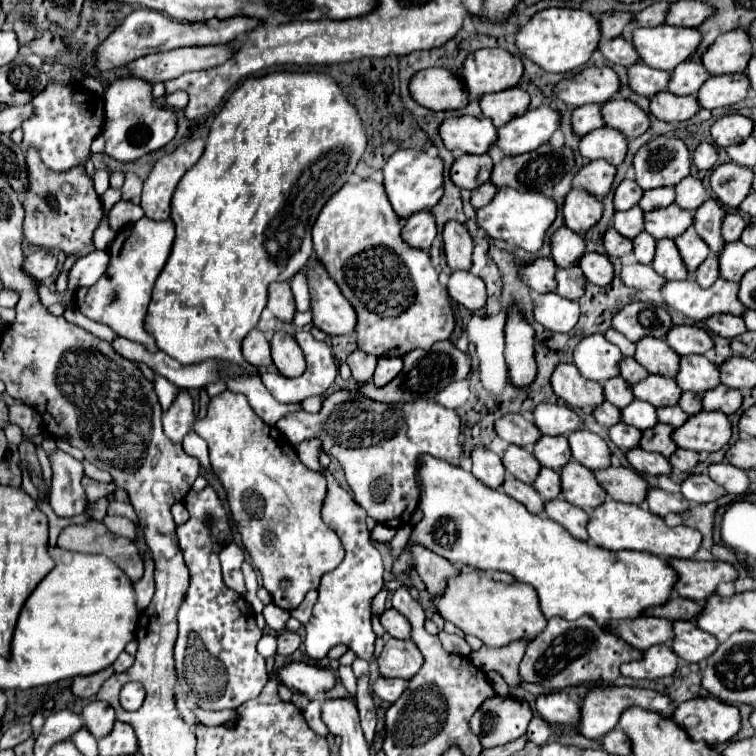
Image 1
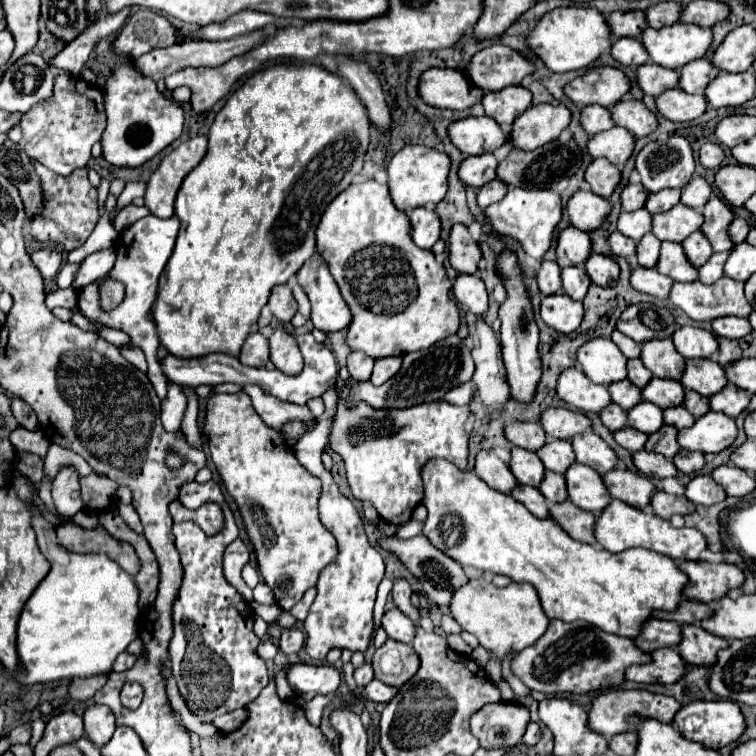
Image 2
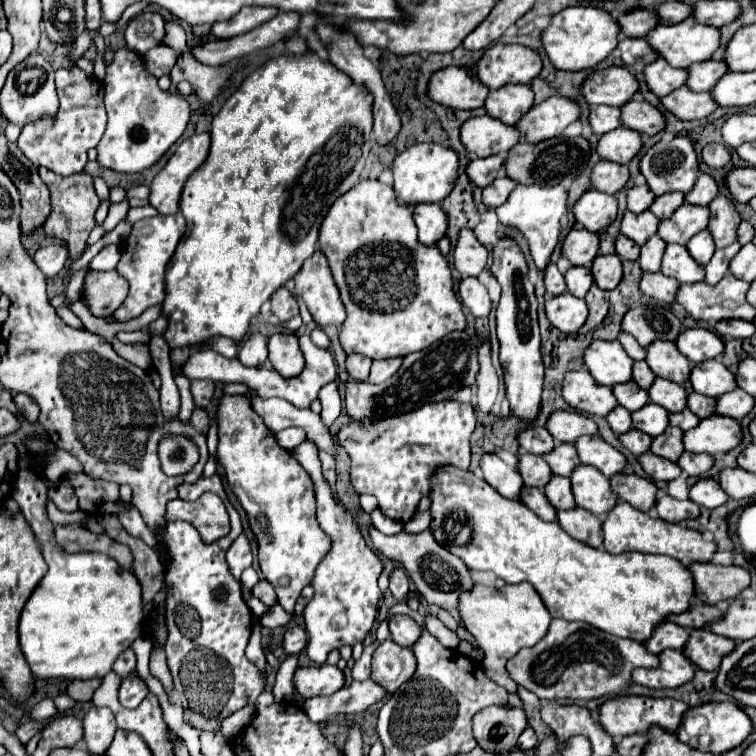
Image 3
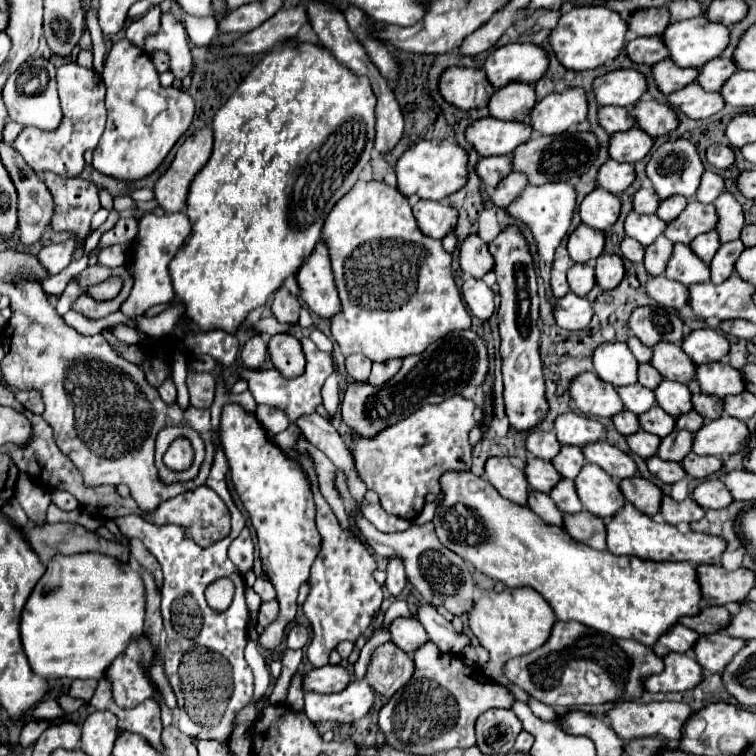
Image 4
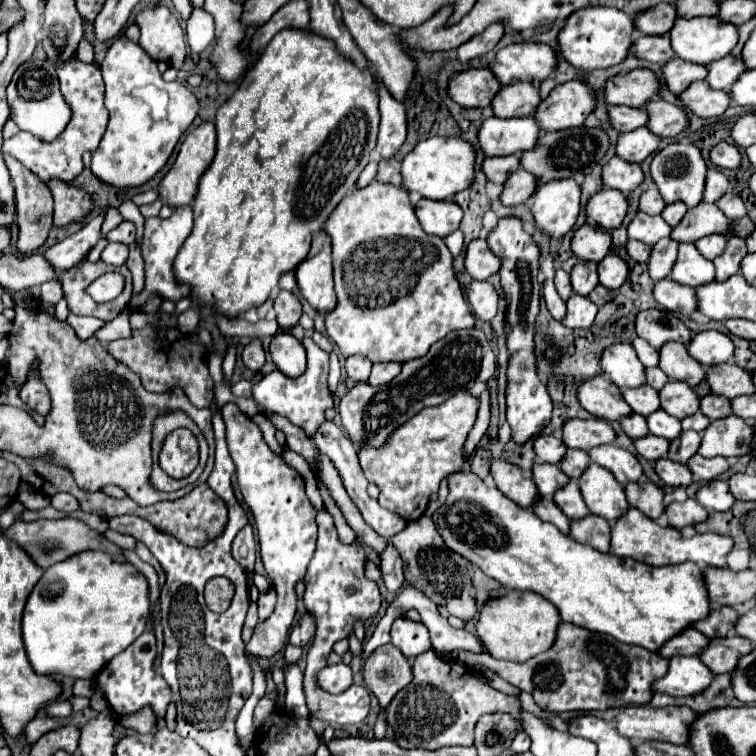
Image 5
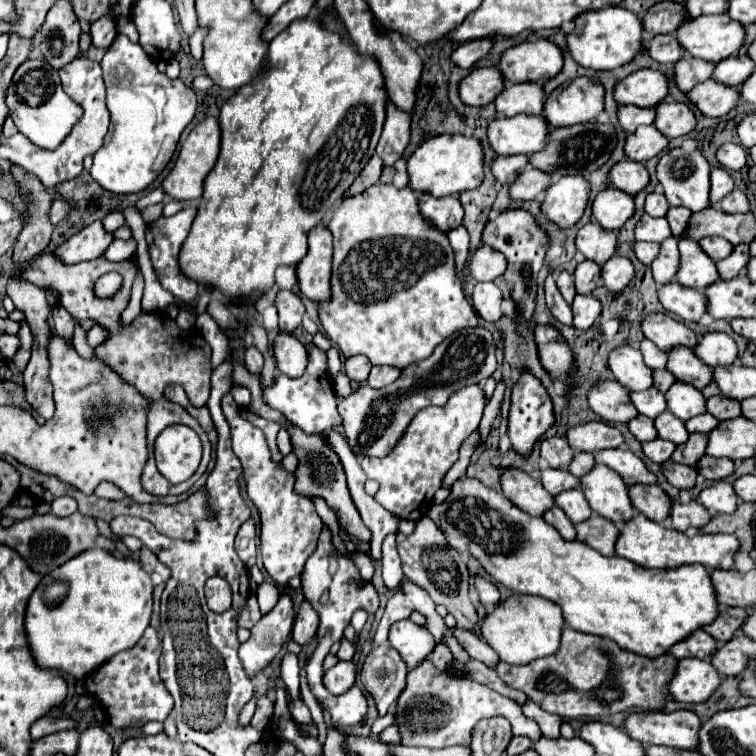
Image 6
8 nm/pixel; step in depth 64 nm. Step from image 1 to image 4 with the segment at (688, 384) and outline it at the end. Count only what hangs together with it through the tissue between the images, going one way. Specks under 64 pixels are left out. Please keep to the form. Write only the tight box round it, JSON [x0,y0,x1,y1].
[698,362,746,398]

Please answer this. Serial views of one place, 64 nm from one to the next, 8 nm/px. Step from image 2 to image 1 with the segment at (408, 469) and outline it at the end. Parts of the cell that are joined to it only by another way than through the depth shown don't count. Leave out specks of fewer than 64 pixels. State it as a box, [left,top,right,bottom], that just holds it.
[276,390,462,528]

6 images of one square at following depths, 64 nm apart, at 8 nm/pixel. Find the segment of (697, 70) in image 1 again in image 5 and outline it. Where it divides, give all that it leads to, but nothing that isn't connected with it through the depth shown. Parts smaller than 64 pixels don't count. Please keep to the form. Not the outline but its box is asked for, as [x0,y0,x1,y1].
[706,56,746,90]

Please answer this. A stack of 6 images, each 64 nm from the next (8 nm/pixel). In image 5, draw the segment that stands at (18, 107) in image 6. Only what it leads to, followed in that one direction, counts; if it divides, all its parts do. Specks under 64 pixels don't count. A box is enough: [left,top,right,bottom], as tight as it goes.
[8,60,72,142]

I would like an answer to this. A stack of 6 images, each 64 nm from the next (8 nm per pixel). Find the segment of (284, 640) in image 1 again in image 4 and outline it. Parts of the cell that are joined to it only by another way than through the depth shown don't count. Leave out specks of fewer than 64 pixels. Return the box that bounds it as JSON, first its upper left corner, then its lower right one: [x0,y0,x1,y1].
[286,624,310,650]

